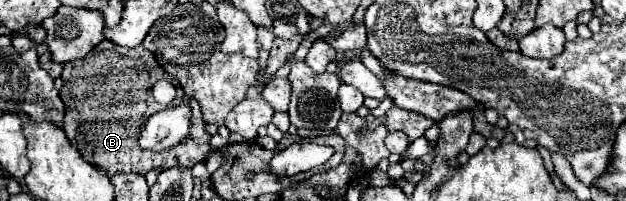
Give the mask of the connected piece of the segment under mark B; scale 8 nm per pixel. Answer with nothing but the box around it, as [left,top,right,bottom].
[61,42,211,174]

